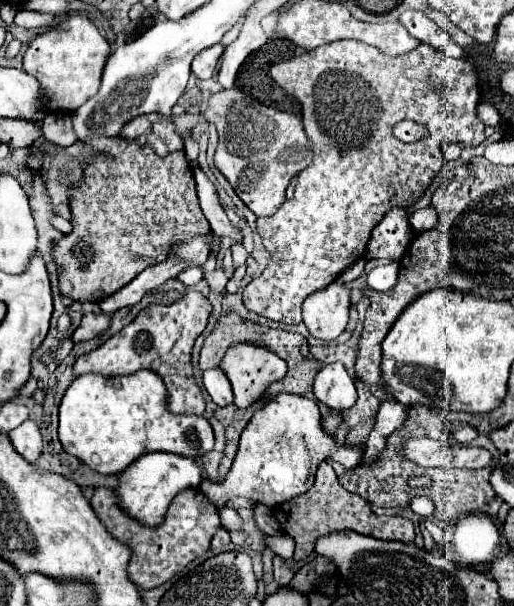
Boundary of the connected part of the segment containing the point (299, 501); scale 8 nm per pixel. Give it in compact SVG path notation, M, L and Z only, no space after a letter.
M327 461L319 463L315 485L307 493L295 497L295 499L291 499L291 501L287 501L283 505L273 507L271 511L277 517L279 527L287 535L291 535L295 539L295 555L293 555L295 561L307 559L313 553L317 537L329 535L333 531L347 531L349 529L349 531L357 531L357 533L363 533L363 535L371 535L375 539L403 541L403 543L413 543L413 539L415 539L413 523L409 519L405 519L405 517L387 517L387 515L377 517L371 511L371 505L365 499L345 491L339 485L337 475L335 475L333 467Z

